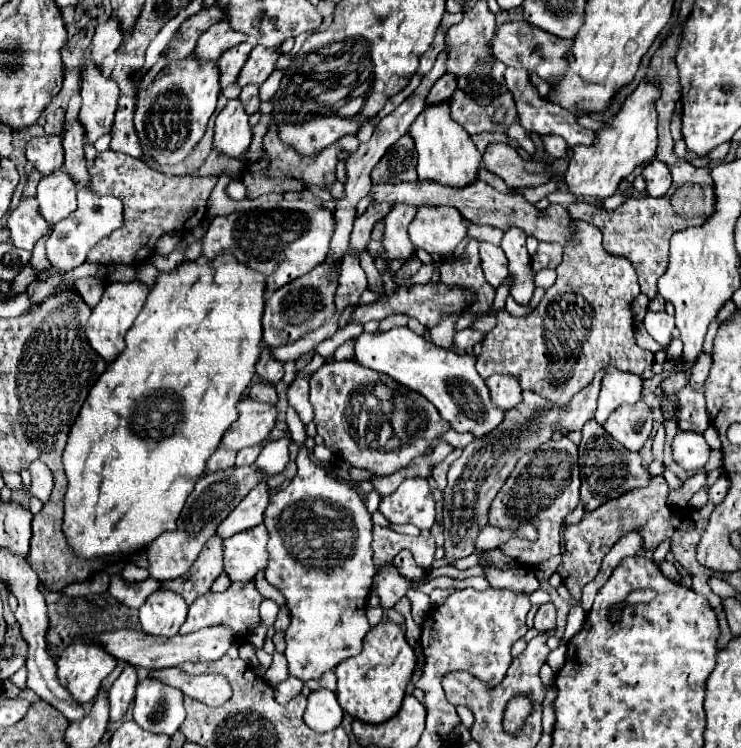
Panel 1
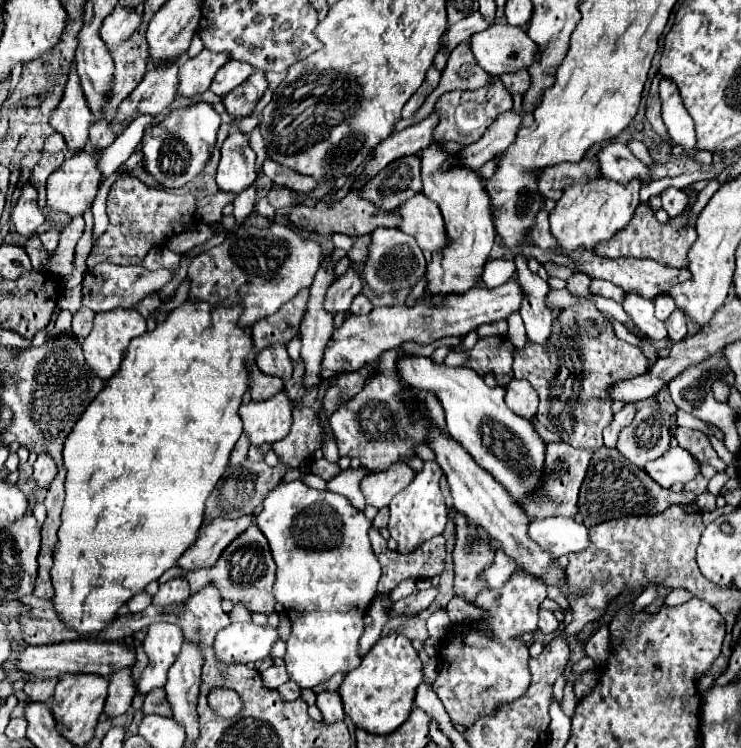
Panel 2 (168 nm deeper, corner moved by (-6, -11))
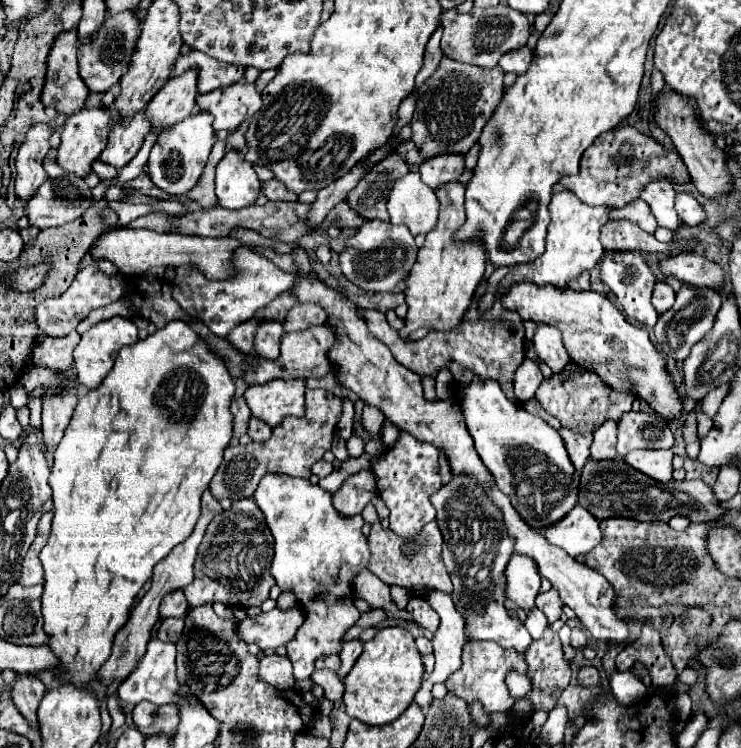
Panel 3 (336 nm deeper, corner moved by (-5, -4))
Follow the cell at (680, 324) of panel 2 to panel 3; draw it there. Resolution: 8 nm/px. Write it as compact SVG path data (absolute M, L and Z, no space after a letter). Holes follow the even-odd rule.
M682 288L676 294L676 304L668 312L660 314L658 324L654 326L654 334L656 334L656 342L658 342L660 350L674 360L684 360L690 354L690 348L710 332L716 312L720 310L720 304L722 304L720 294L712 288L708 288L708 308L696 290Z

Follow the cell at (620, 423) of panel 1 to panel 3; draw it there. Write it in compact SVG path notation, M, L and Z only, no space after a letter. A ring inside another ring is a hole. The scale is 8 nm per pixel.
M630 410L618 420L618 454L626 456L638 448L672 448L670 424L654 410Z

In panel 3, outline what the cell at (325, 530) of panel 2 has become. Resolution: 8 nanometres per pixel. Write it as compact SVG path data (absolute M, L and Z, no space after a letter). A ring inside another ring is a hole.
M266 474L254 492L254 502L264 512L266 524L274 536L276 556L274 556L270 572L282 592L292 592L296 596L296 602L302 606L302 612L304 612L302 628L286 644L288 658L294 664L294 678L304 680L304 678L312 676L316 658L340 654L344 634L360 618L360 612L354 606L352 588L354 588L356 576L362 570L366 570L370 564L370 548L368 548L366 536L362 534L364 520L360 514L340 516L340 512L336 512L332 508L330 492L322 490L320 486L312 486L304 478L292 478L292 476L284 476L284 474Z

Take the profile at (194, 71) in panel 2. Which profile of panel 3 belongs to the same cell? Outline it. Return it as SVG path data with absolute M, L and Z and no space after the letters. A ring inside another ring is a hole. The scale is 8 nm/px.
M188 68L188 72L170 78L148 102L146 114L152 120L152 128L168 128L196 110L196 88L198 68Z

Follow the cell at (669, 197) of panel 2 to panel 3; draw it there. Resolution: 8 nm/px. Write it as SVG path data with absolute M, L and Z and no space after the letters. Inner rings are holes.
M686 192L676 194L676 212L678 212L680 220L686 222L688 226L696 226L696 224L704 222L704 218L706 218L702 206Z

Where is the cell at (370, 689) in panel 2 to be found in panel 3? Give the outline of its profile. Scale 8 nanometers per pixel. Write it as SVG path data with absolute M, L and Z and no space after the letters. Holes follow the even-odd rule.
M400 626L380 628L378 634L364 644L362 656L344 678L346 692L342 700L346 714L368 726L384 726L394 722L412 704L414 694L420 690L422 674L424 664L414 644L414 636Z

